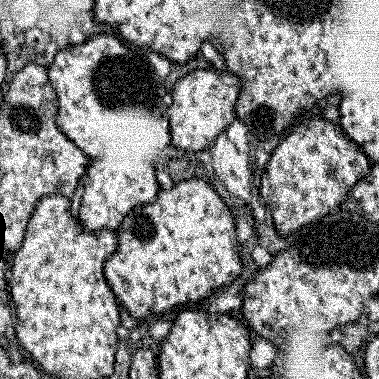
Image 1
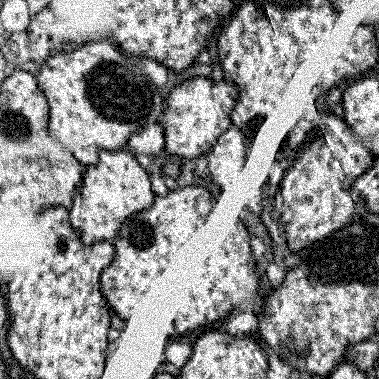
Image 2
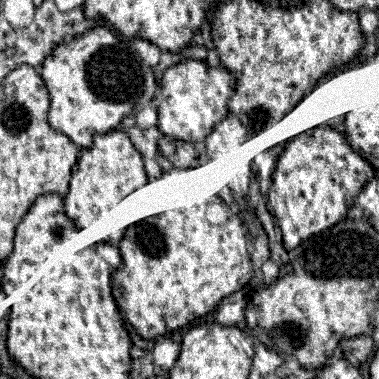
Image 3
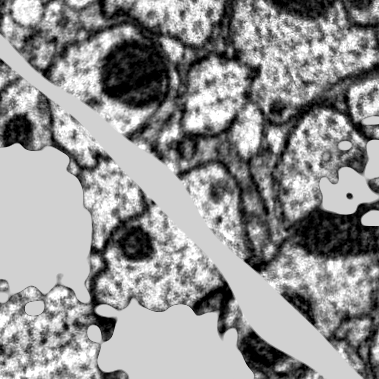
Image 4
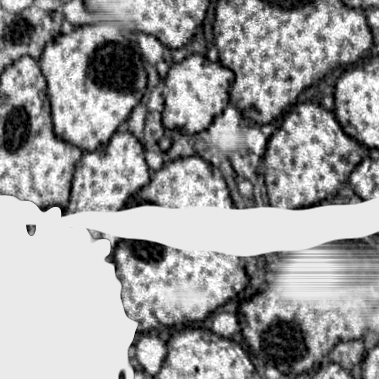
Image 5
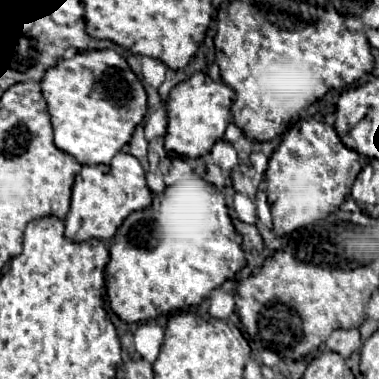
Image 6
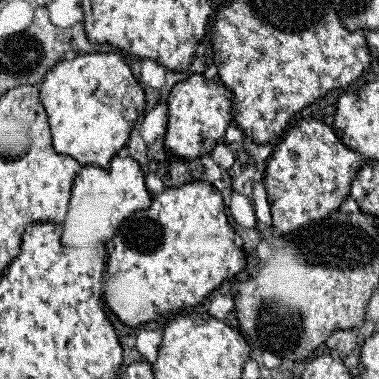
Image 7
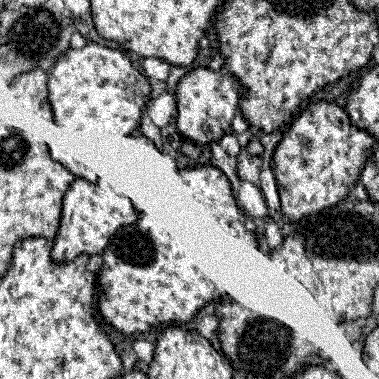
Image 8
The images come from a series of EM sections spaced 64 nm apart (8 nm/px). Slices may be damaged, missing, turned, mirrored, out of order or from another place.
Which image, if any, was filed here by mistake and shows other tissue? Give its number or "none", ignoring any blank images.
none

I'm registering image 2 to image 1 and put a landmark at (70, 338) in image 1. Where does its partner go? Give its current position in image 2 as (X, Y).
(64, 343)

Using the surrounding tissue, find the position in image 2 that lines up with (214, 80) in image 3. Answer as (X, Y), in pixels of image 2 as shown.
(217, 95)

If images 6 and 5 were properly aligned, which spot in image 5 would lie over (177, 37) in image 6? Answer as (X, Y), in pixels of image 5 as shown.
(174, 18)

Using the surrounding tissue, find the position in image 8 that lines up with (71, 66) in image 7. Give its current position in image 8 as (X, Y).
(81, 51)

